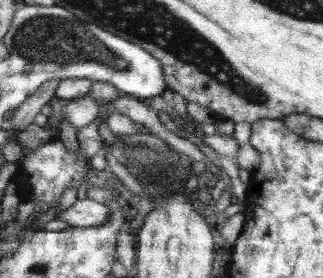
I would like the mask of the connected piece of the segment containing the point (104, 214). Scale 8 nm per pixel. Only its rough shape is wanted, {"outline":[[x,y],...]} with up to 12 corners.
{"outline":[[77,200],[53,218],[70,227],[106,224],[110,209],[105,203]]}

